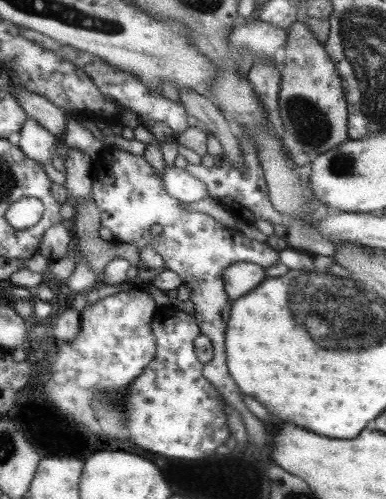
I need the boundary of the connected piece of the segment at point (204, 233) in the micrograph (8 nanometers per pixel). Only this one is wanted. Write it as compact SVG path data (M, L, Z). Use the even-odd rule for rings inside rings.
M106 146L98 158L93 160L90 173L94 180L92 196L101 212L101 226L108 228L112 238L118 243L134 244L138 252L142 247L152 247L161 256L165 268L175 272L183 284L190 287L189 300L194 304L193 317L196 319L199 334L206 336L213 347L212 359L207 364L202 364L202 375L220 393L221 398L224 398L236 412L240 412L250 442L256 448L266 446L268 434L264 432L264 426L244 408L240 392L226 372L224 322L220 317L220 310L228 302L228 297L223 289L221 272L229 264L242 261L266 269L278 262L279 252L266 242L258 242L234 228L223 227L207 214L182 209L178 205L180 201L163 189L161 178L154 173L154 169L148 165L143 155L132 155L127 151ZM150 226L158 226L160 232L151 235Z

